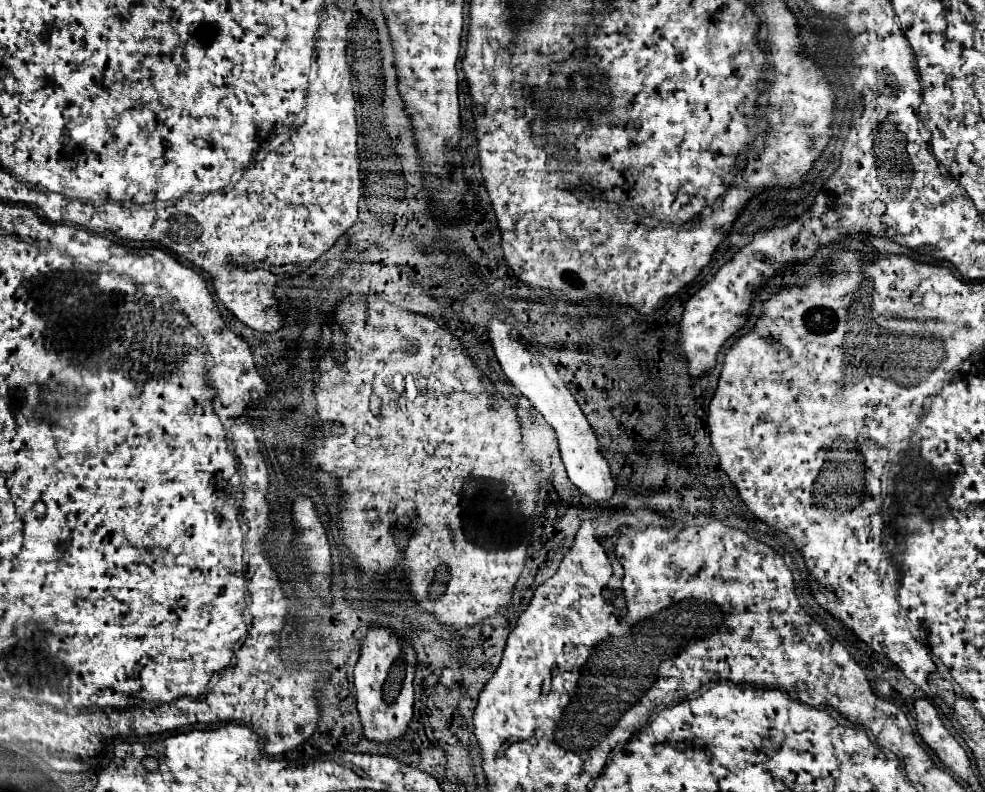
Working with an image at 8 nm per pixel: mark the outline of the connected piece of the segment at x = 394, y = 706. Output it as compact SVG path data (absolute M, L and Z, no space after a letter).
M370 629L362 641L362 655L354 667L354 687L362 733L374 743L394 743L406 735L412 721L416 653L406 641L398 641L384 629Z

